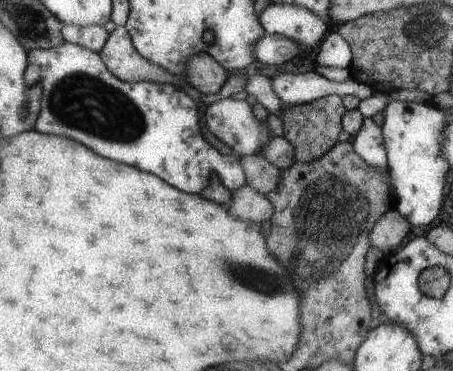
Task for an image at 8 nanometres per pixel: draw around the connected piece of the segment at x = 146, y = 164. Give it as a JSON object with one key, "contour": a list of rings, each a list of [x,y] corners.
{"contour":[[[66,41],[47,50],[35,49],[28,53],[24,83],[29,86],[40,82],[42,86],[40,111],[33,125],[36,131],[76,139],[106,159],[154,173],[186,193],[200,193],[211,183],[220,183],[233,192],[247,183],[240,155],[234,151],[222,154],[204,140],[196,101],[181,88],[147,81],[125,82],[104,65],[99,52]]]}

